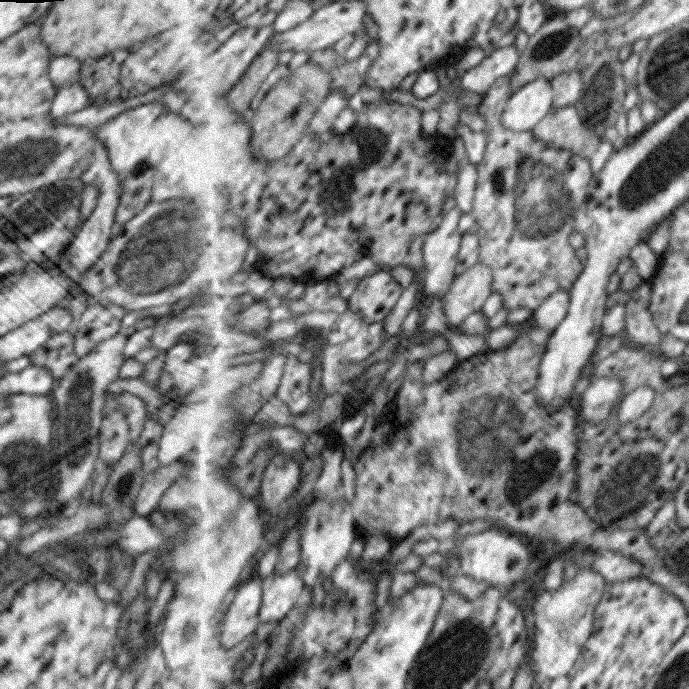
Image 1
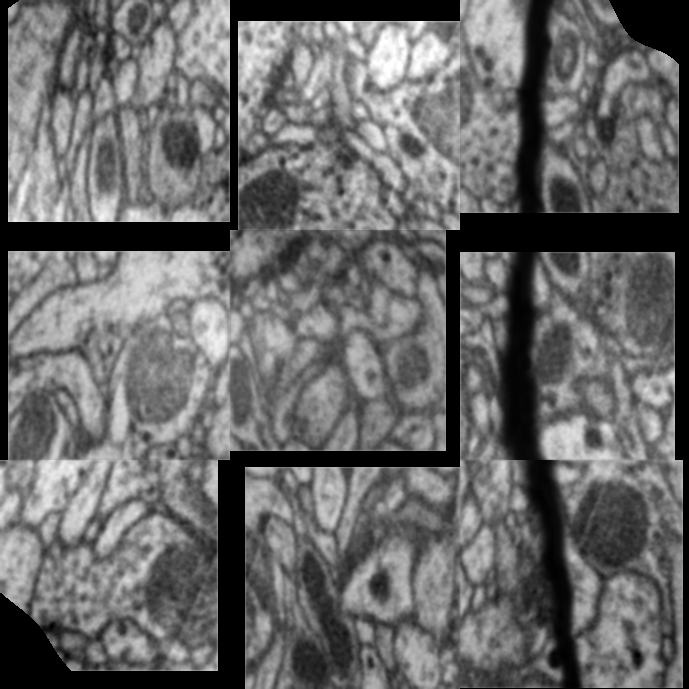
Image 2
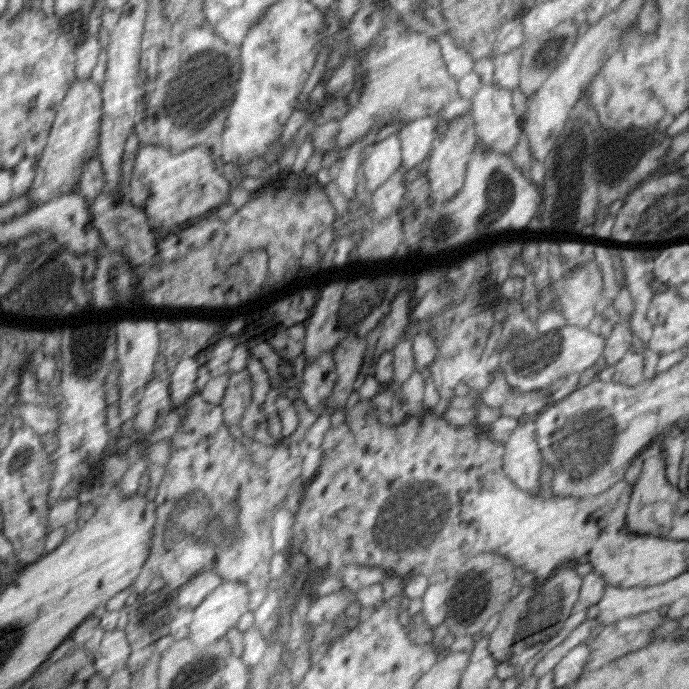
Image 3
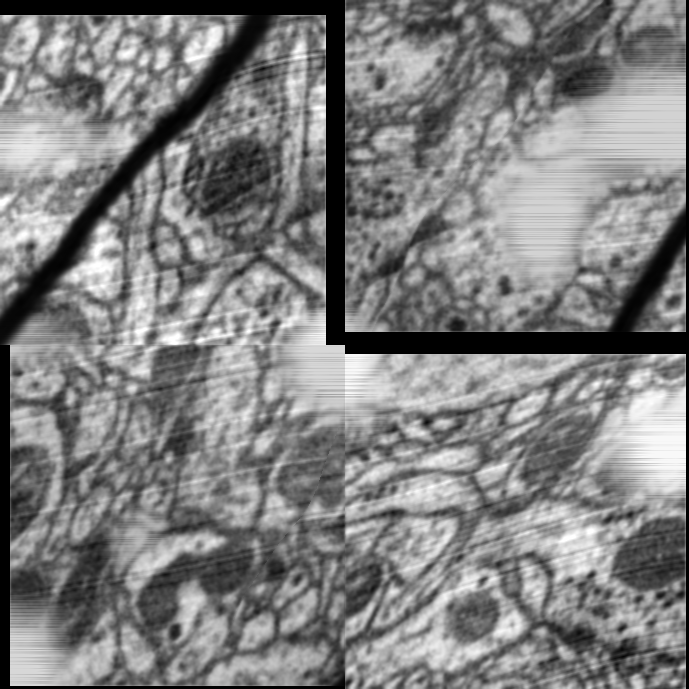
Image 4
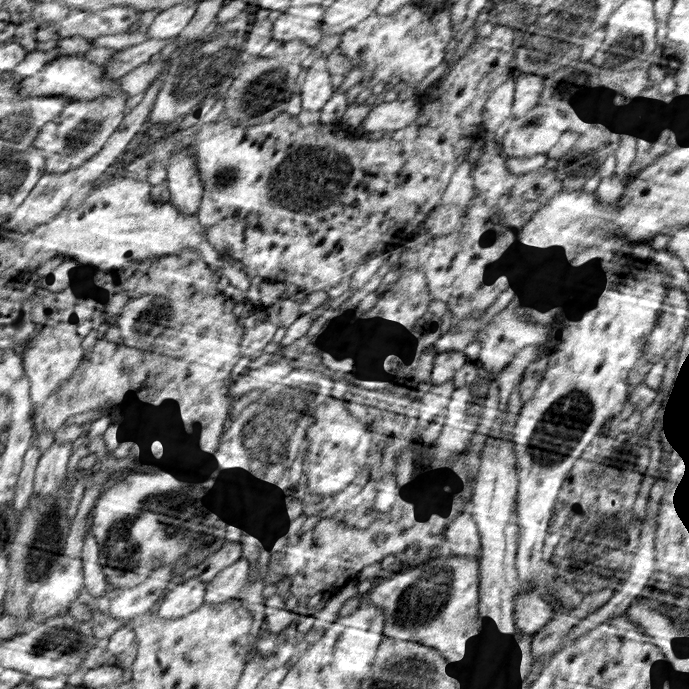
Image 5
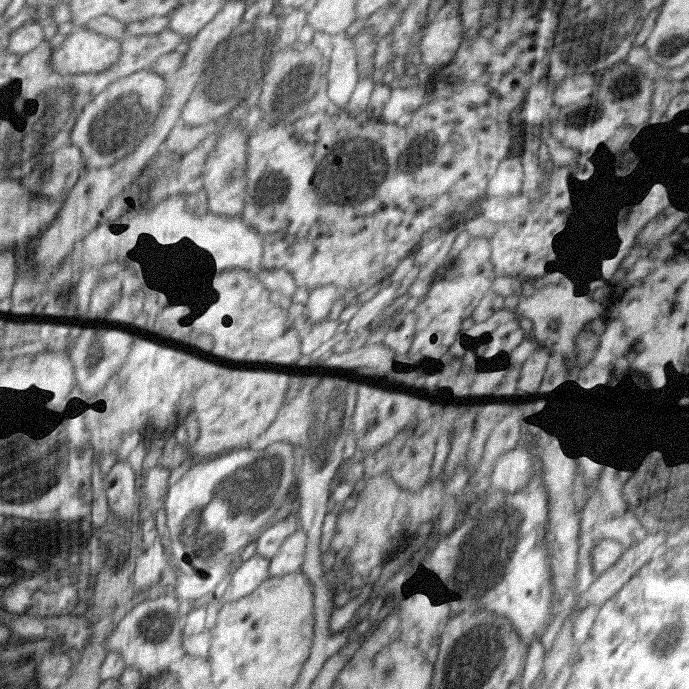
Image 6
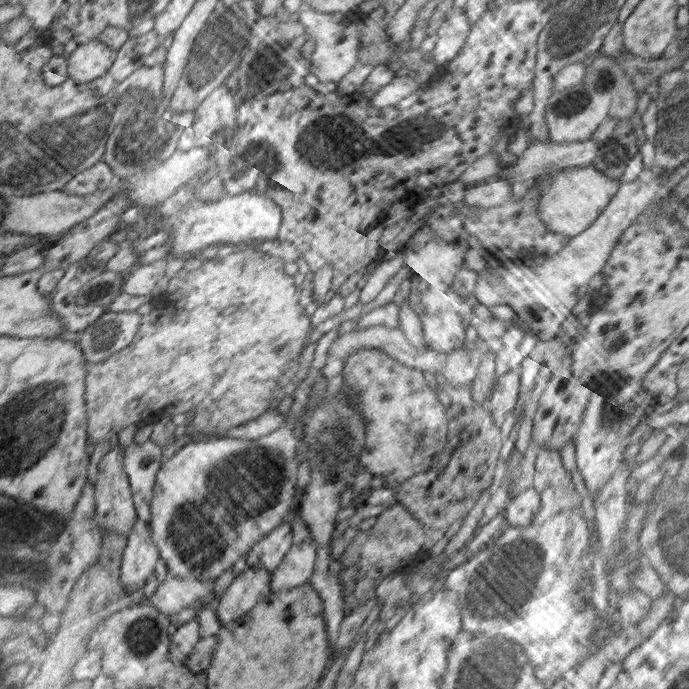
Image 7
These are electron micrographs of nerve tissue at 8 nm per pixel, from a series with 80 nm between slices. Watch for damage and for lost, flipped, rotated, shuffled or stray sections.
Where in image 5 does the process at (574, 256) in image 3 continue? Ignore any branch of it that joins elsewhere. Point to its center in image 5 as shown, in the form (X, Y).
(51, 470)

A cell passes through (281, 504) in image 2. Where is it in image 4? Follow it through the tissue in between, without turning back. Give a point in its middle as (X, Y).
(97, 413)

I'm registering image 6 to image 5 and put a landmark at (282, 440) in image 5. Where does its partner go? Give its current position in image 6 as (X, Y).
(341, 394)

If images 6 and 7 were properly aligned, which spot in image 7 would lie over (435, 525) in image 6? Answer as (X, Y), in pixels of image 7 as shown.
(455, 551)

